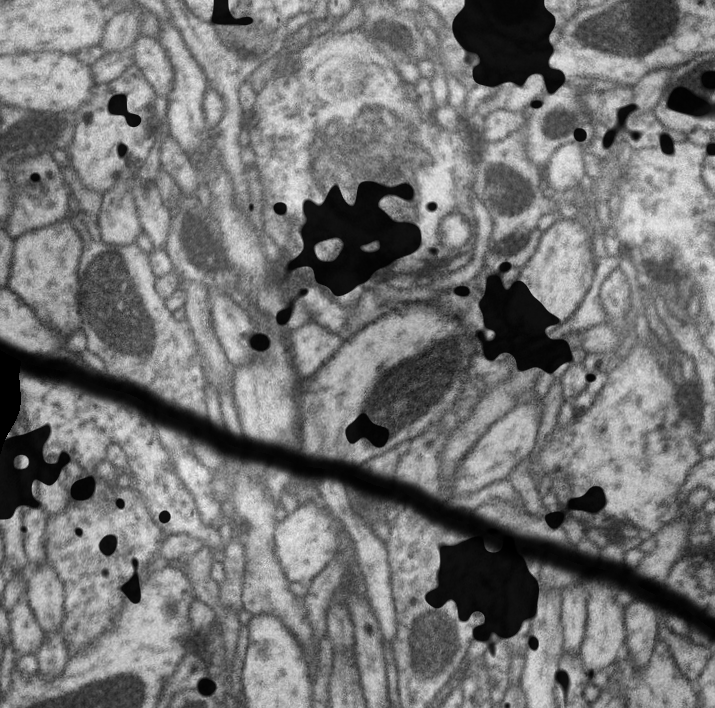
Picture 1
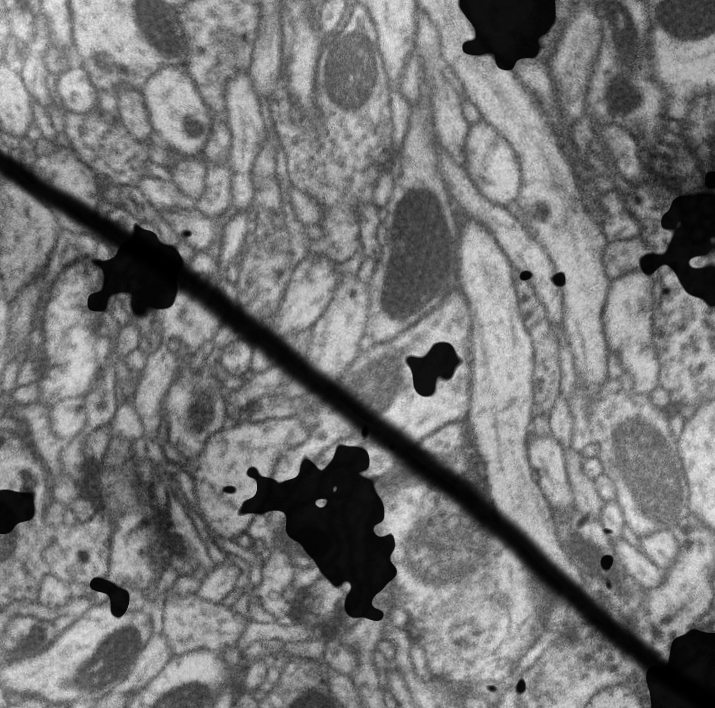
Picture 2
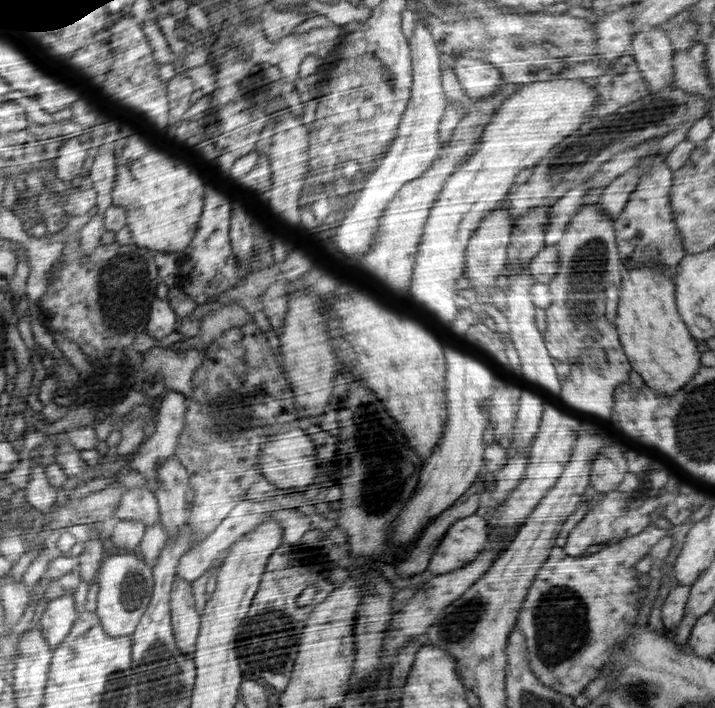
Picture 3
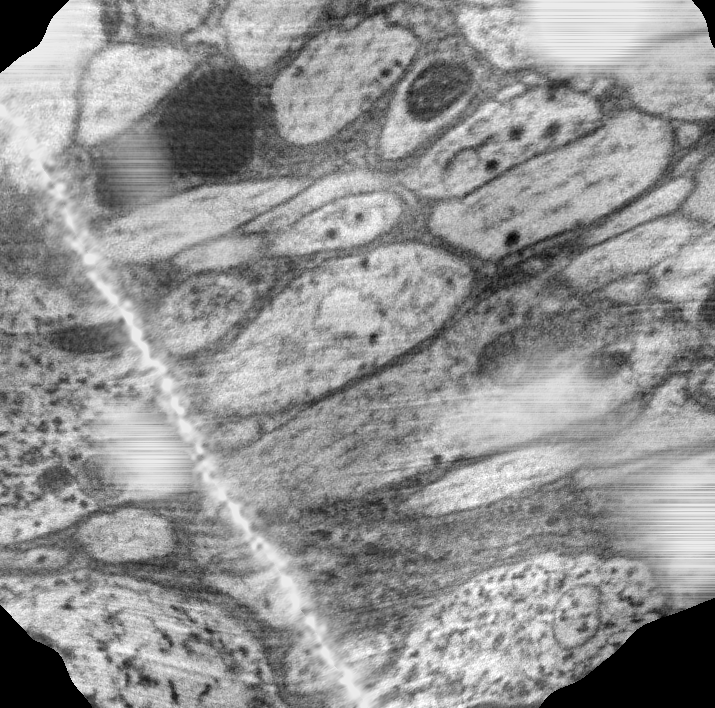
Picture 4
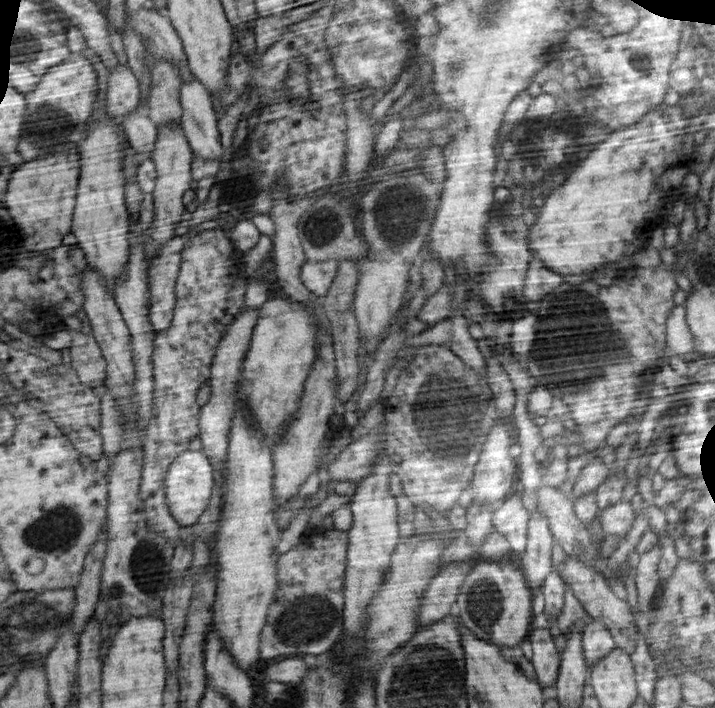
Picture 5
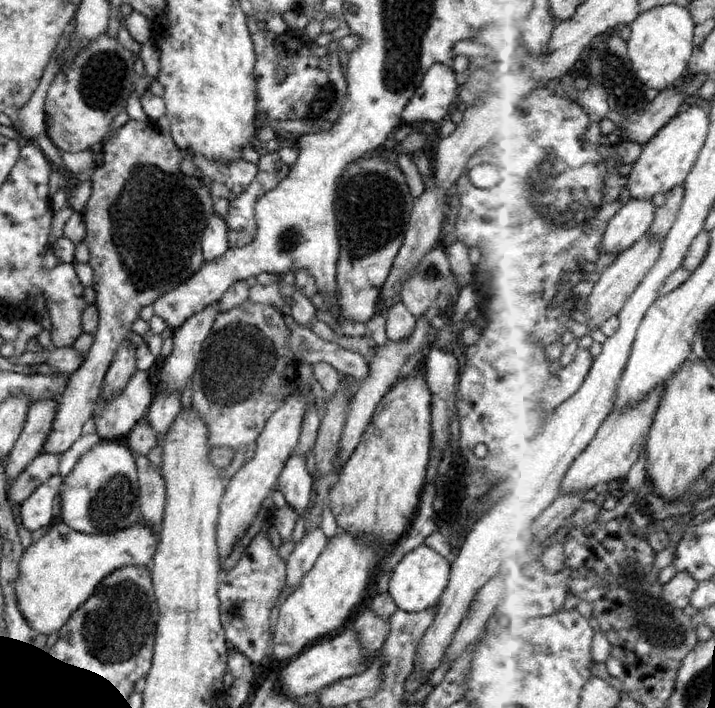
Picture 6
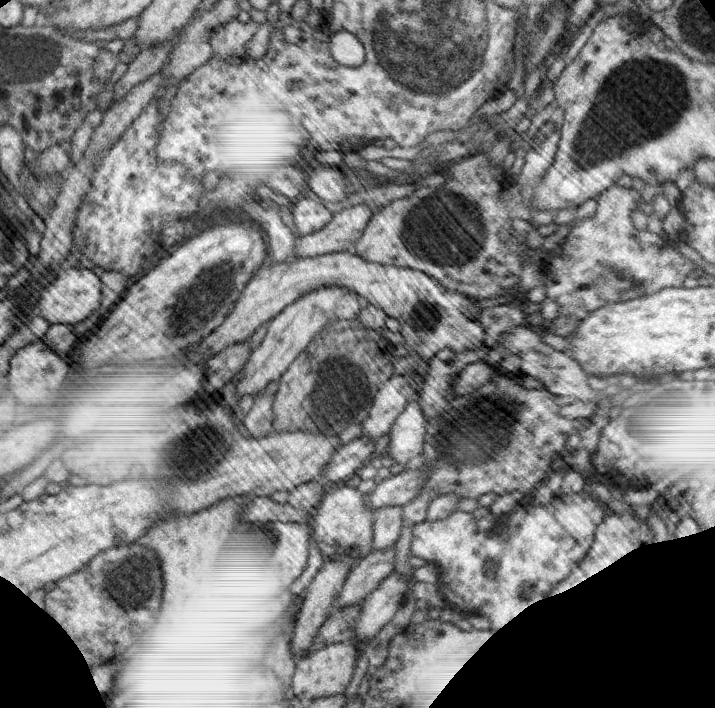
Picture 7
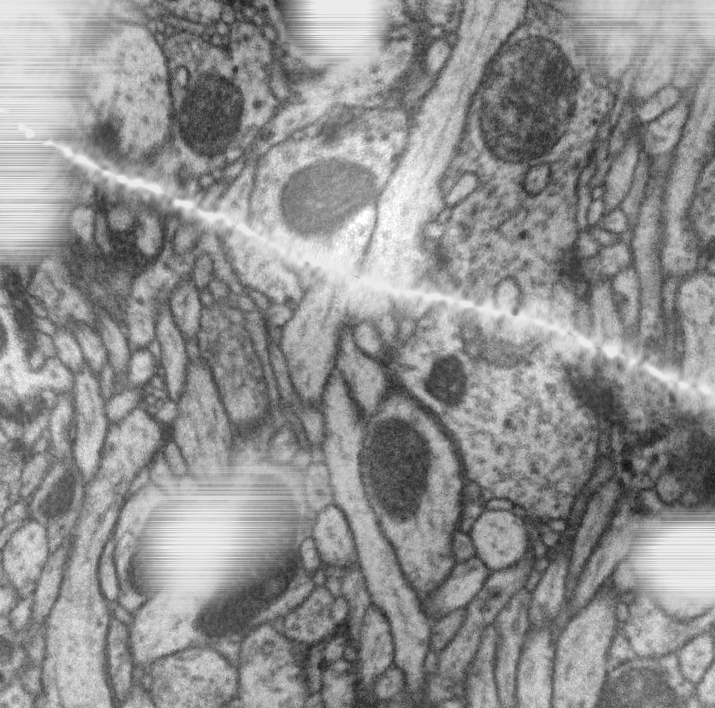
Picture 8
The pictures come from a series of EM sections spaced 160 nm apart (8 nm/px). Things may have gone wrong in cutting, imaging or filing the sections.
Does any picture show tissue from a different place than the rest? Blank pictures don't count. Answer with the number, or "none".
4

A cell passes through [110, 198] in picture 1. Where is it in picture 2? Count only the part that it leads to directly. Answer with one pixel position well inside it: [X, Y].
[660, 548]

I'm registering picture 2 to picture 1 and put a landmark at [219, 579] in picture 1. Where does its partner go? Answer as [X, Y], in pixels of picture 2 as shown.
[584, 125]

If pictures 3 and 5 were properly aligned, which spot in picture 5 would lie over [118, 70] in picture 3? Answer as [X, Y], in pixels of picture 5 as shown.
[657, 40]

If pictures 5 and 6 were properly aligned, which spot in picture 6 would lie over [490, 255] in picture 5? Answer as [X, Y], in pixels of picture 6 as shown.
[282, 210]

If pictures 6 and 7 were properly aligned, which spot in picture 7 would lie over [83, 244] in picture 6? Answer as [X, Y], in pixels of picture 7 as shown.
[491, 498]

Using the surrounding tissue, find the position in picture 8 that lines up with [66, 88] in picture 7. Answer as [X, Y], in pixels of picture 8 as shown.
[652, 427]

